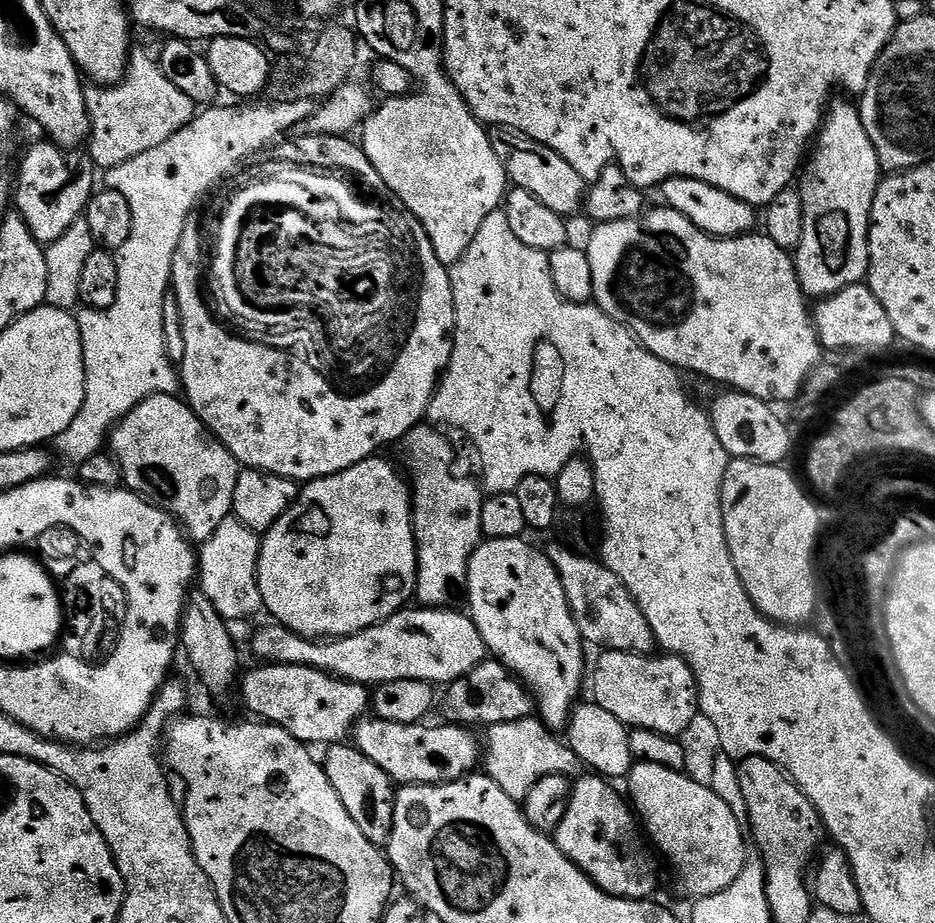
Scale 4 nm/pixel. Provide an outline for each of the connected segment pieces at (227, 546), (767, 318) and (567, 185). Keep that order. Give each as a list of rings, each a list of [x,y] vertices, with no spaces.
[[[229,518],[210,534],[208,540],[203,541],[198,548],[198,588],[210,602],[214,602],[214,610],[222,614],[222,618],[229,622],[244,620],[262,608],[262,594],[258,586],[258,562],[260,561],[261,537],[252,528],[247,528],[242,521]]]
[[[659,206],[651,212],[645,211],[639,216],[623,220],[622,222],[610,222],[609,224],[596,224],[593,227],[592,237],[586,243],[586,251],[590,258],[590,271],[594,277],[594,294],[592,300],[610,318],[614,318],[623,328],[631,330],[632,335],[640,341],[640,344],[650,354],[662,358],[662,362],[672,365],[681,373],[697,372],[716,384],[724,384],[729,389],[745,392],[759,400],[777,402],[776,400],[792,400],[799,397],[804,391],[804,384],[811,375],[816,365],[821,363],[822,349],[820,335],[816,333],[813,313],[810,311],[806,293],[800,286],[800,279],[796,273],[796,265],[793,257],[782,246],[777,246],[766,234],[749,234],[747,236],[729,236],[717,238],[708,235],[707,232],[698,230],[690,218],[678,214],[678,210],[667,206]]]
[[[493,127],[489,131],[488,137],[490,146],[494,146],[494,154],[498,154],[498,162],[504,164],[508,179],[515,187],[534,194],[534,198],[538,198],[538,202],[542,202],[542,206],[550,206],[550,210],[554,210],[554,214],[565,218],[571,218],[576,211],[579,213],[583,209],[586,182],[580,177],[578,170],[574,170],[574,166],[570,166],[570,162],[566,162],[566,158],[562,158],[562,154],[558,154],[554,150],[550,150],[550,146],[542,146],[531,140],[529,136],[522,136],[510,128]]]

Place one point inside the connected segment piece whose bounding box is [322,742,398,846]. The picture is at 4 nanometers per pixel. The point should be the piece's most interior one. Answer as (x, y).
(369, 794)

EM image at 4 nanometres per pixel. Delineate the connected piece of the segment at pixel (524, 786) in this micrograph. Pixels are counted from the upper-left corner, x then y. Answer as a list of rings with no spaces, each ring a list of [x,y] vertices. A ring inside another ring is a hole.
[[[539,718],[493,724],[487,732],[488,744],[486,740],[482,748],[483,771],[498,782],[512,800],[523,802],[526,794],[547,776],[576,778],[581,775],[582,765],[574,750]]]

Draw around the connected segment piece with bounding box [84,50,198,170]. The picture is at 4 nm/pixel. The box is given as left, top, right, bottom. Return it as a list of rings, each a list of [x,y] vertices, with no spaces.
[[[139,50],[131,53],[127,73],[119,84],[89,87],[84,97],[92,123],[90,159],[100,170],[122,166],[122,162],[162,146],[166,138],[174,138],[178,130],[185,128],[198,111],[198,105],[162,74],[159,63]]]

